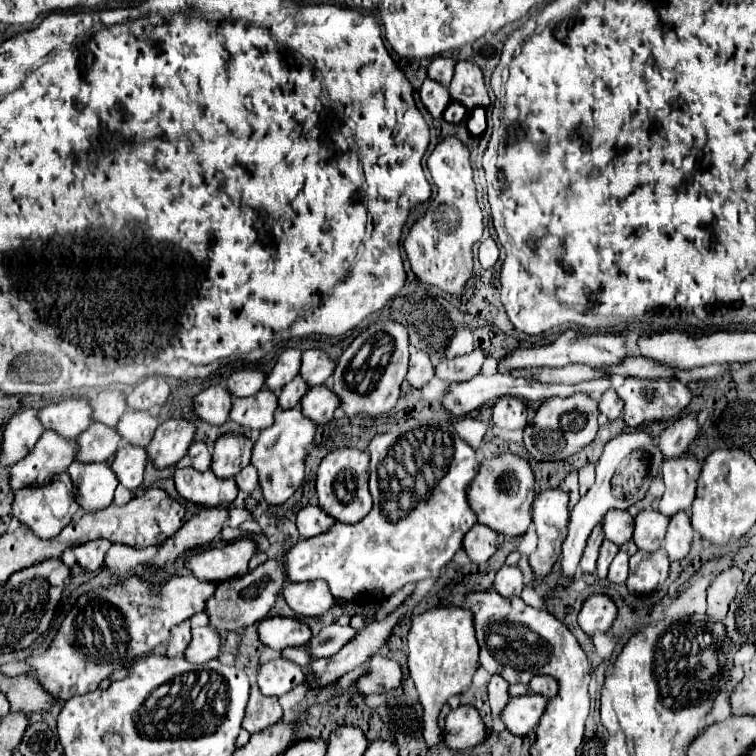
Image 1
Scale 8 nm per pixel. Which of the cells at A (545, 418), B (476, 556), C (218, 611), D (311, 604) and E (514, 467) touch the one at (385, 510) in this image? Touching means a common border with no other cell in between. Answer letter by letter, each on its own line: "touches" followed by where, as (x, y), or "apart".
A: apart
B: touches (465, 533)
C: touches (284, 569)
D: touches (313, 580)
E: touches (466, 495)

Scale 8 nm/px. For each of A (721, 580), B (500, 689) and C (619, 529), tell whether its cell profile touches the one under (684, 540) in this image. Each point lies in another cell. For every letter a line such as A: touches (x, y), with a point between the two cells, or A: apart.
A: apart
B: apart
C: apart

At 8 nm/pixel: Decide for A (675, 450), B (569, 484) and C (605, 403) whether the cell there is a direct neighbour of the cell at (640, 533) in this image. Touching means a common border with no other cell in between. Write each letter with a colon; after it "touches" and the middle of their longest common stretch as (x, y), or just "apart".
A: apart
B: apart
C: apart

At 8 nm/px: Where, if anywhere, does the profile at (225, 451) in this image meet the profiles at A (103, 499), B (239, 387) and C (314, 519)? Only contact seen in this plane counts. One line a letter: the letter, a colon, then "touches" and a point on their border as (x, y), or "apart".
A: apart
B: apart
C: apart

